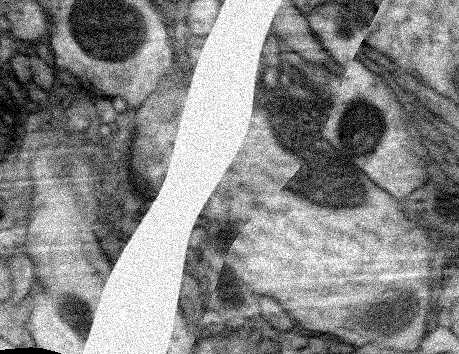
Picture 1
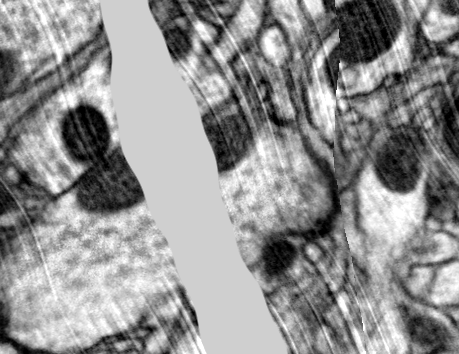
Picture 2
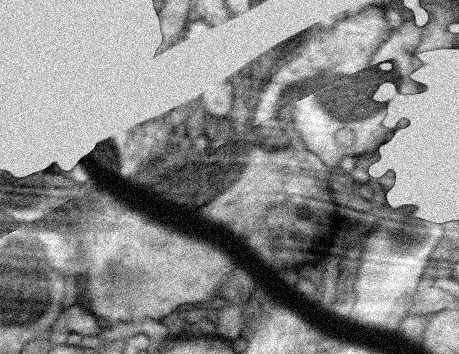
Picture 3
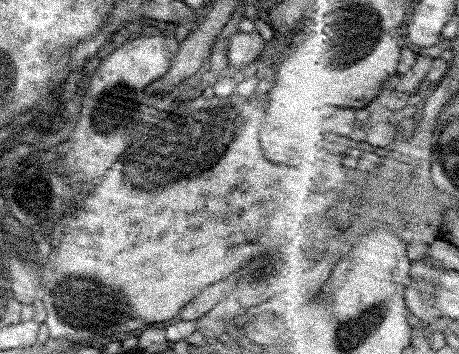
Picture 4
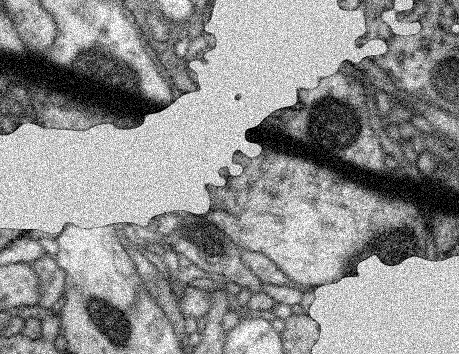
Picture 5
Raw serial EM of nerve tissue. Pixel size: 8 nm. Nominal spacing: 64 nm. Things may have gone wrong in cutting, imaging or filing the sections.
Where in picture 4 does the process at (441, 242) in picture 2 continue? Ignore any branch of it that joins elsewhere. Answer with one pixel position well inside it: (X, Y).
(450, 257)

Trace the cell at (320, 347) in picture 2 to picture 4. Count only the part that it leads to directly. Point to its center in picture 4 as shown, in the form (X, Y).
(264, 330)

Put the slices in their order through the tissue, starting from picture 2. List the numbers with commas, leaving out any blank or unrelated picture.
2, 3, 1, 5, 4

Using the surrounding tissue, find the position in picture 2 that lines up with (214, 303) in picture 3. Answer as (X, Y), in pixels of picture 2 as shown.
(140, 333)

